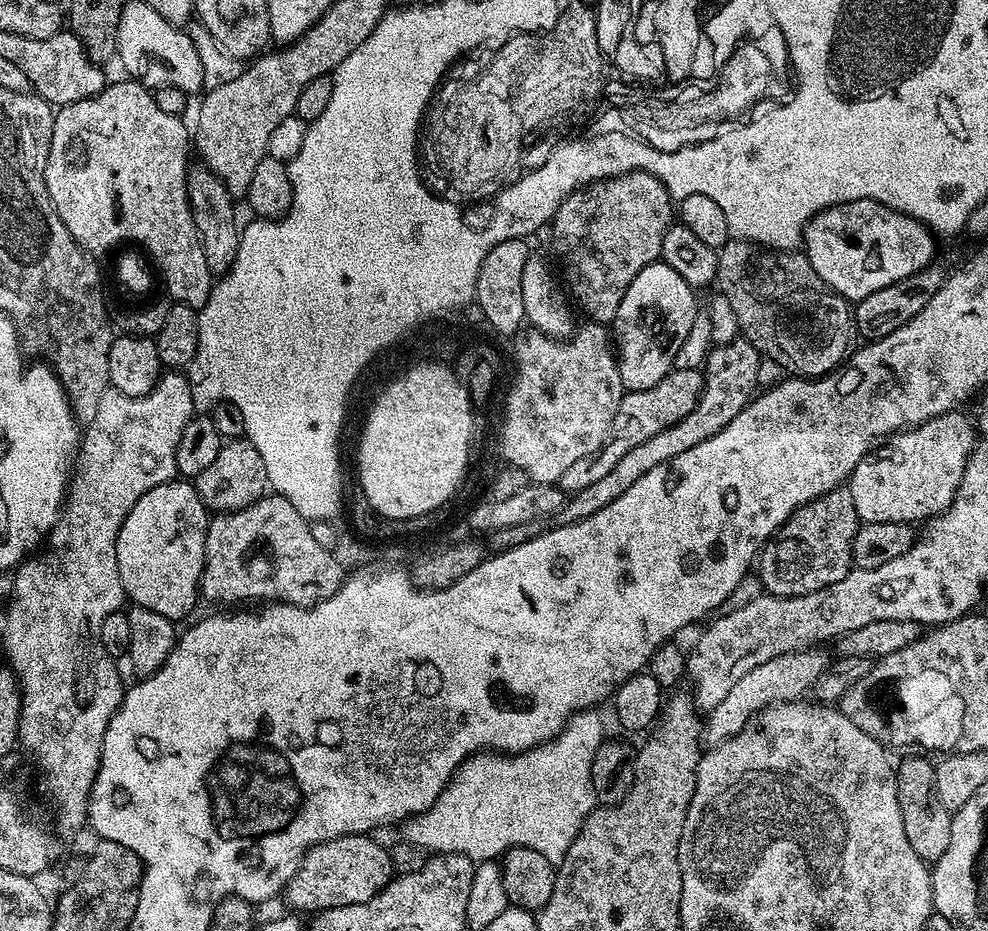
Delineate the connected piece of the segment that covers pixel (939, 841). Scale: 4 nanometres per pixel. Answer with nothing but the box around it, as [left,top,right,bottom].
[895,755,953,862]

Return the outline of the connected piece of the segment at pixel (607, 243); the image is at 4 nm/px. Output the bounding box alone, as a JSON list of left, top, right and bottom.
[552,172,674,325]

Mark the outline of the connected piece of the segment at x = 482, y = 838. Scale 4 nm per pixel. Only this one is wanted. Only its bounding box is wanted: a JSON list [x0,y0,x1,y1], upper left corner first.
[403,710,606,866]

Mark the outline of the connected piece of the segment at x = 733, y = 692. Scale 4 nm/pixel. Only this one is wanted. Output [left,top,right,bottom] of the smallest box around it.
[704,646,830,745]

